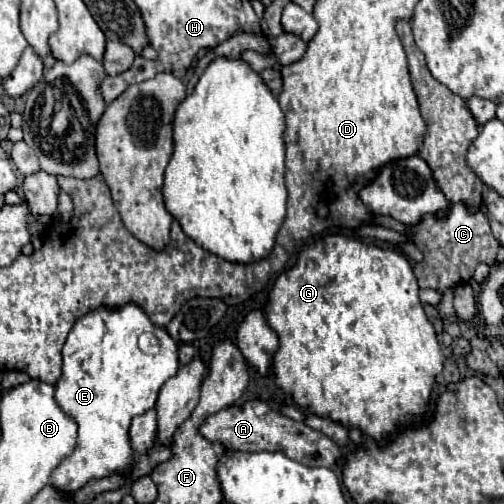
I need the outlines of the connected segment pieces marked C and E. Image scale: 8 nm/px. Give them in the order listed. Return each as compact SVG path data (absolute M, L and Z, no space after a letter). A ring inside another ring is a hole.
M456 202L446 218L426 216L420 224L412 226L408 236L424 254L424 262L414 266L418 286L434 288L438 292L444 292L448 286L454 286L458 282L468 282L474 274L474 268L480 262L492 266L496 262L496 254L500 248L498 240L490 230L490 222L486 218L484 208L480 206L476 212L472 212L464 202Z
M132 302L120 308L100 306L80 316L68 334L62 356L64 356L64 368L62 368L60 380L56 382L56 402L66 414L72 414L72 418L76 420L78 442L76 442L74 452L66 456L58 464L58 468L52 472L52 484L64 494L74 494L90 478L102 478L116 470L126 470L134 464L134 452L130 448L126 430L130 428L130 422L134 416L144 414L146 410L154 408L160 388L164 386L168 378L178 374L180 362L178 362L178 344L170 338L170 334L164 328L158 328L156 324L152 324L150 316L146 314L146 310L142 310L142 306L136 306ZM144 332L150 332L158 338L160 350L152 356L144 354L138 348L138 336Z

